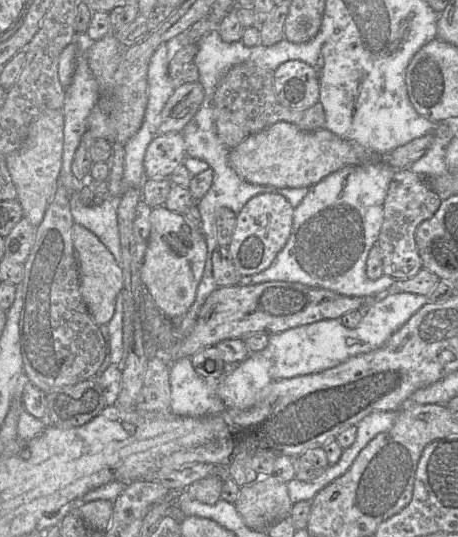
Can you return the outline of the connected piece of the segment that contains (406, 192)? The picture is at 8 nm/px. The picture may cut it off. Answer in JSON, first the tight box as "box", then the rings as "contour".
{"box":[377,168,441,280],"contour":[[[409,168],[395,171],[384,201],[383,223],[377,240],[384,275],[394,280],[409,279],[423,267],[415,242],[415,232],[423,221],[435,214],[441,202],[440,196],[429,186],[427,177],[418,175]]]}

